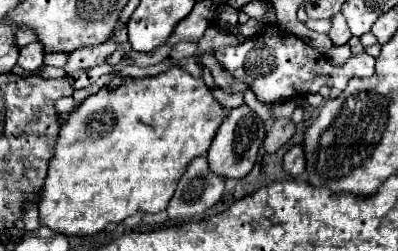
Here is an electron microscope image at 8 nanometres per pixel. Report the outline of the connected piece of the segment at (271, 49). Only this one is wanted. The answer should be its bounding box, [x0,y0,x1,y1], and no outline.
[214,26,374,104]

